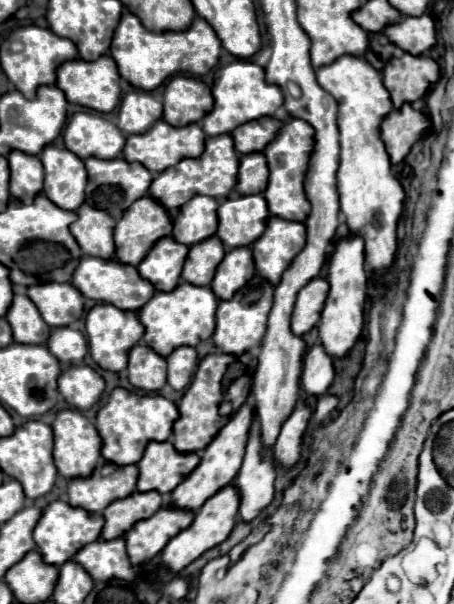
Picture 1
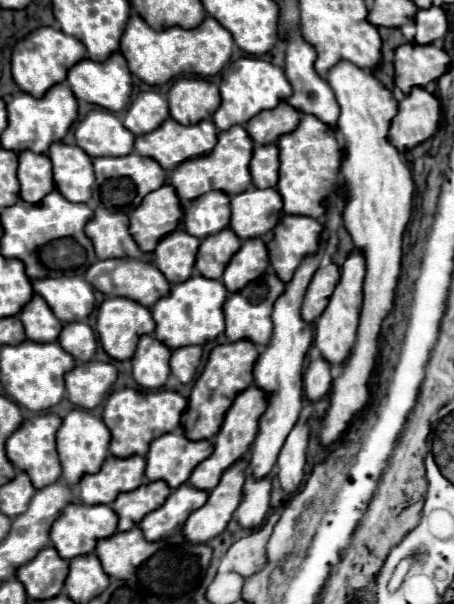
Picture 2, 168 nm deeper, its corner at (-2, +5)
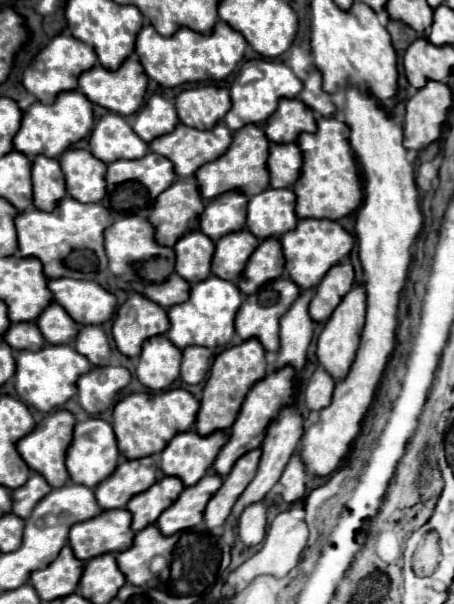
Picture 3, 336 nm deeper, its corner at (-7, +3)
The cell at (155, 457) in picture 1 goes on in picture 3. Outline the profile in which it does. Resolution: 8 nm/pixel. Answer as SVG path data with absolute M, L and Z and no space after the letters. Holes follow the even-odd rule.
M197 431L179 433L161 453L161 471L179 477L185 485L195 485L207 475L227 439L229 435L225 431L215 431L207 437Z

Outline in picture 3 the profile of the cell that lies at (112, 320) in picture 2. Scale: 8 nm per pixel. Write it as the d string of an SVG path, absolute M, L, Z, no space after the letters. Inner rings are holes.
M141 293L131 295L117 311L113 323L113 339L117 349L127 357L137 357L145 339L163 335L171 327L167 309L143 297Z

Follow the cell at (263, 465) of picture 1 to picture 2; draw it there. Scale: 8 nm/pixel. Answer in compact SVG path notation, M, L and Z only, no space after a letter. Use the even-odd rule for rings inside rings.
M248 473L242 503L236 509L236 519L242 527L254 529L264 521L270 509L270 489L272 489L270 477L256 479L252 473Z

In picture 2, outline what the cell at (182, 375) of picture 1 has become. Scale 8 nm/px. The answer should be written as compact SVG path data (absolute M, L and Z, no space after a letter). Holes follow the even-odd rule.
M188 345L188 347L172 351L170 369L178 377L180 383L190 383L196 375L198 361L200 361L200 347L198 345Z

